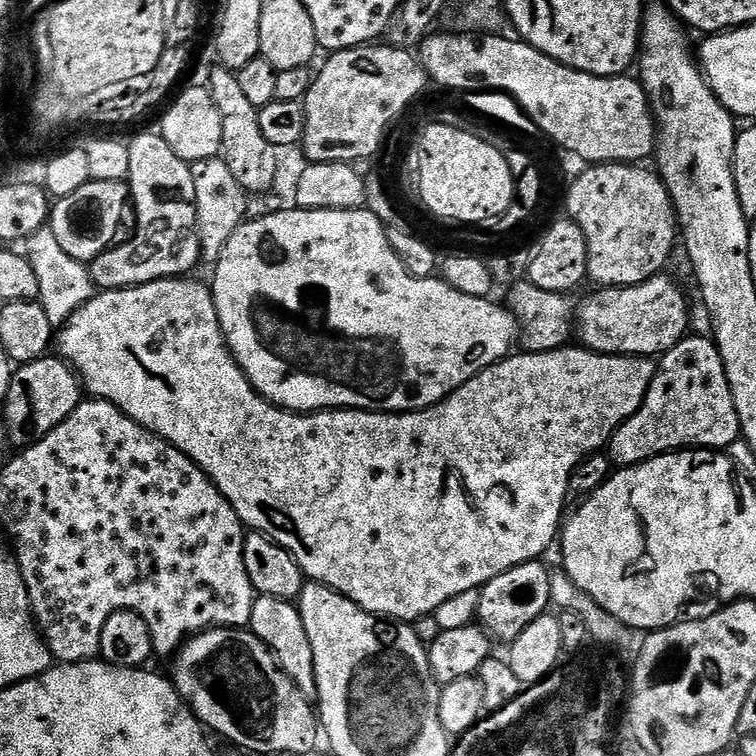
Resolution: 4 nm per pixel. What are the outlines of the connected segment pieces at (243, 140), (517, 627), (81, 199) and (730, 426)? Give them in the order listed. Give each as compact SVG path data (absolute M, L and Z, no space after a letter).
M216 66L206 81L208 93L218 106L218 114L222 118L222 146L220 159L230 166L230 174L249 194L268 192L276 184L276 175L280 172L278 150L270 142L266 142L266 134L262 134L262 125L258 123L260 109L256 108L238 86L238 78L233 69Z
M529 560L522 564L515 564L510 570L498 574L489 584L479 589L480 601L476 615L493 641L511 642L530 626L539 616L549 611L552 599L550 598L549 569L543 568L540 560Z
M89 180L86 186L74 190L74 194L59 197L50 208L50 227L54 238L58 238L58 246L70 254L72 260L91 262L96 260L117 243L116 235L120 232L120 223L124 220L124 207L129 207L130 189L125 182L98 182Z
M689 334L659 357L656 373L646 390L642 406L607 441L606 454L617 469L633 468L635 464L653 460L655 456L663 456L665 452L693 448L726 450L738 439L741 439L738 410L734 410L734 394L730 390L730 382L726 382L726 366L722 366L715 339L708 334Z

